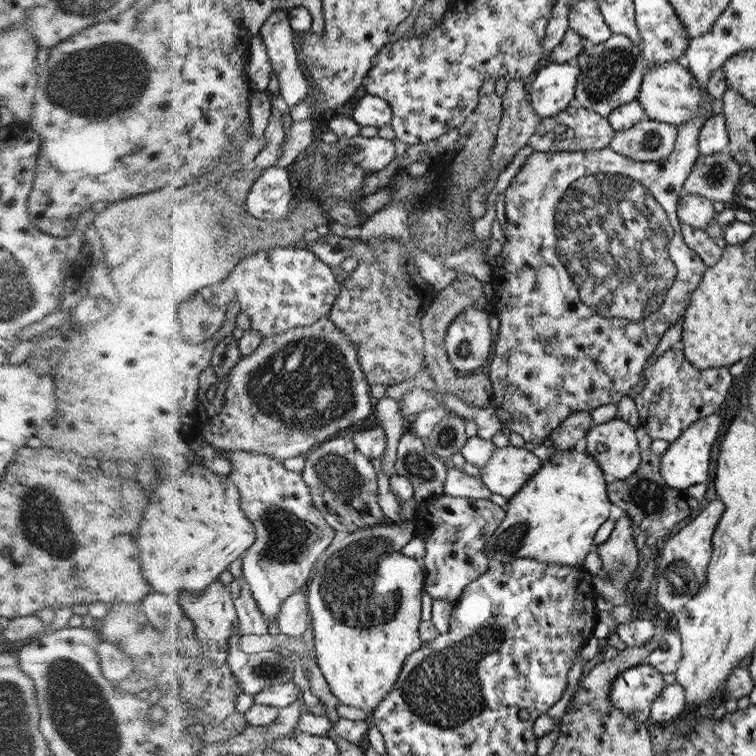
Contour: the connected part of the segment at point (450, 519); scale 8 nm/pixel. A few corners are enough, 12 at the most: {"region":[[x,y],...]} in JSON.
{"region":[[490,499],[423,503],[424,591],[455,602],[494,567],[507,512]]}

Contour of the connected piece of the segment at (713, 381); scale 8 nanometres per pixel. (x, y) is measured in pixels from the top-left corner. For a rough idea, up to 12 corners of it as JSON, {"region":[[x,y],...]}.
{"region":[[669,349],[644,370],[639,427],[674,442],[716,414],[734,377]]}

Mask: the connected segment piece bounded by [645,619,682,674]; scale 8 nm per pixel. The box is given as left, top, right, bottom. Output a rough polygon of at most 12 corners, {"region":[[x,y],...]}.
{"region":[[673,619],[645,662],[664,674],[678,670],[682,643]]}

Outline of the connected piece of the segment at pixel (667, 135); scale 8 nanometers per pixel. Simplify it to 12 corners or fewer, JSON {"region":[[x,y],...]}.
{"region":[[644,118],[610,146],[632,160],[662,162],[676,125]]}

